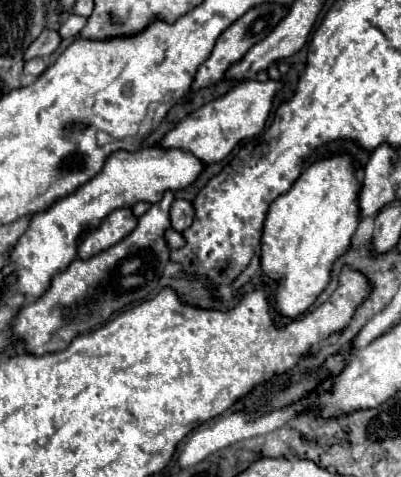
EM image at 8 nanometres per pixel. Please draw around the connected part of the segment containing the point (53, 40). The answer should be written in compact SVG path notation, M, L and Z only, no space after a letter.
M45 28L41 32L41 36L25 50L25 60L31 60L35 56L49 56L57 50L57 46L61 44L61 36L57 30L49 30Z

